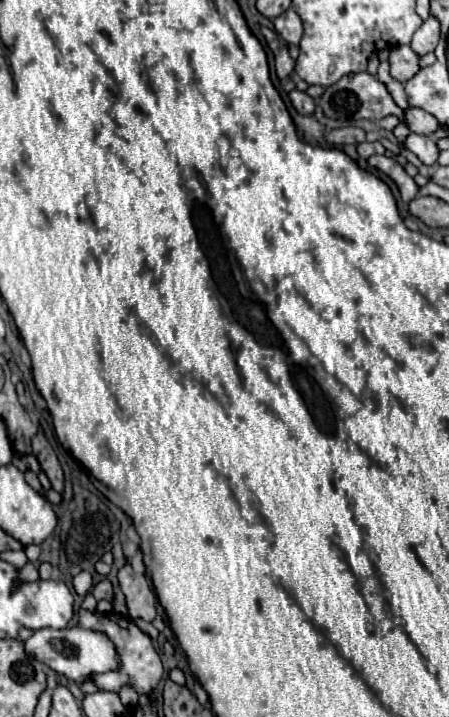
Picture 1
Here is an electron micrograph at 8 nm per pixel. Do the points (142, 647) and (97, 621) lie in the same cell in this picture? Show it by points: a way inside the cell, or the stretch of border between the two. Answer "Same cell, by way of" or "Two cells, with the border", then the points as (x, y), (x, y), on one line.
Same cell, by way of (120, 636)

